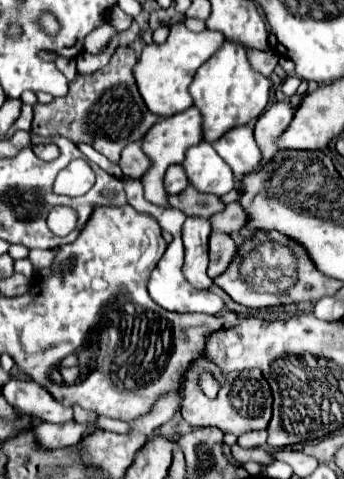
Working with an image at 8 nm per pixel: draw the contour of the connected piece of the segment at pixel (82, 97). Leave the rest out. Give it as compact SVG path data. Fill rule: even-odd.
M117 49L107 67L99 69L89 77L77 75L73 85L69 85L67 97L57 97L49 105L37 103L33 107L33 131L43 137L63 135L73 143L89 143L109 161L117 163L123 147L141 139L159 119L147 109L141 93L137 91L133 77L135 63L137 59L133 49Z

